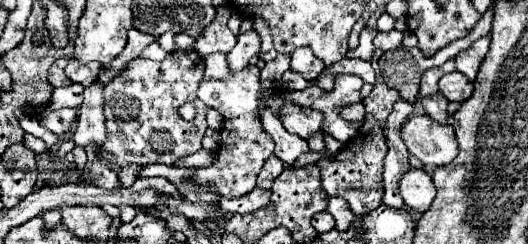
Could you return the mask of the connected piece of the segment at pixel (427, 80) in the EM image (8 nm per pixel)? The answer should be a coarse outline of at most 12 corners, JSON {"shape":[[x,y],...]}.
{"shape":[[449,59],[437,69],[425,71],[421,77],[421,95],[437,93],[439,79],[455,71]]}

